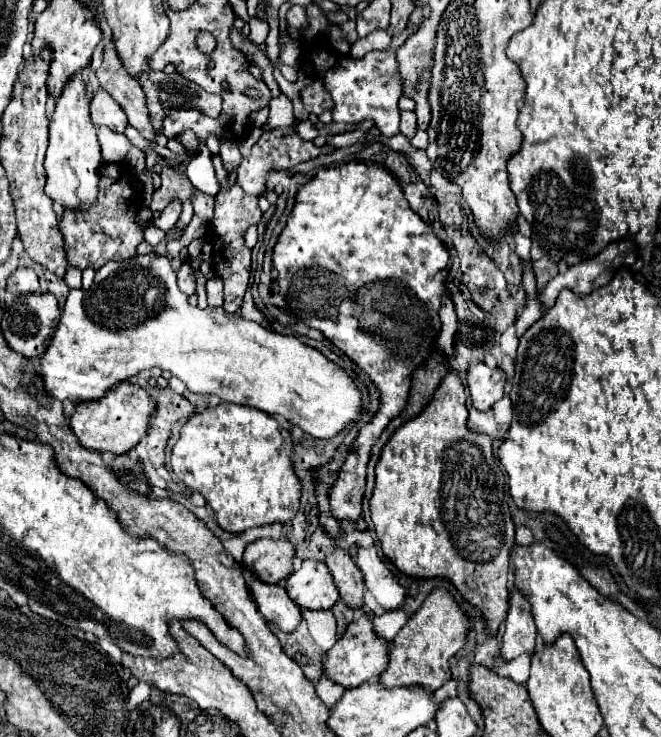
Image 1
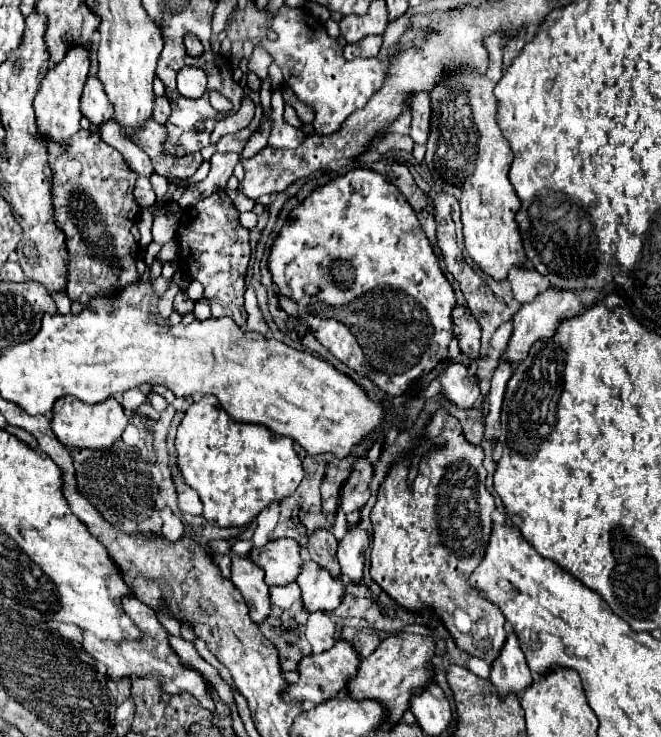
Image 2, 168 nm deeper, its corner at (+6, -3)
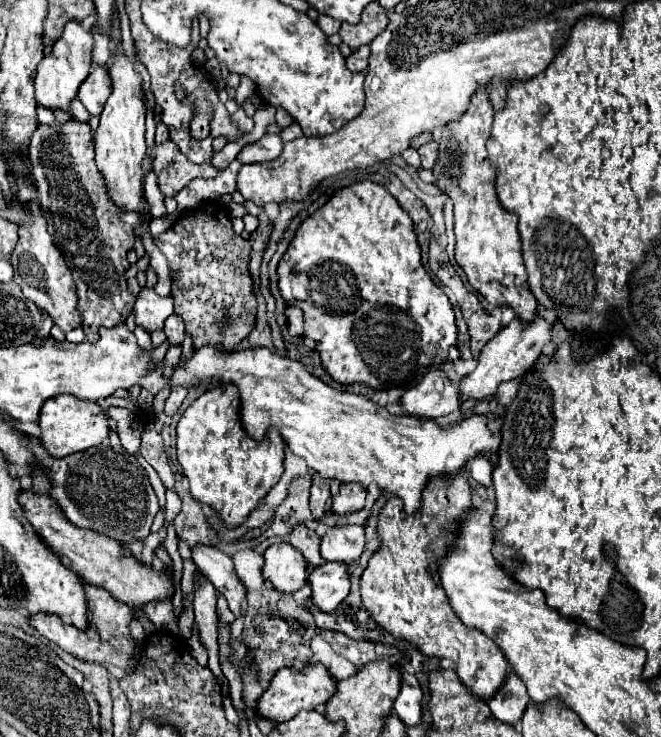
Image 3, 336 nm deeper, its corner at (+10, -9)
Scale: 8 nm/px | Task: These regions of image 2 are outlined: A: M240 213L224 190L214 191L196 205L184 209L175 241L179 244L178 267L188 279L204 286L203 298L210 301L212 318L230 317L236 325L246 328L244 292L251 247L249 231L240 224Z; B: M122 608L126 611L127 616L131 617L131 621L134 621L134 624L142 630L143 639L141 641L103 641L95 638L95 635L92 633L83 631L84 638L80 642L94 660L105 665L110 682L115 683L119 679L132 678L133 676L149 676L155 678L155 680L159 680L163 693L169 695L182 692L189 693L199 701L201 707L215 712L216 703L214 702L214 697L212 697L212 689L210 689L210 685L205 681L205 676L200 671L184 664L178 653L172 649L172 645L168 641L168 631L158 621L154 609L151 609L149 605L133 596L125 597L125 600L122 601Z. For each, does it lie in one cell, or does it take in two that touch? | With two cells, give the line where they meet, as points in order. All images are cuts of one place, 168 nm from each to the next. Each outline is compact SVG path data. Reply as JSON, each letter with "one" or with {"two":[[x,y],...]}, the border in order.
{"A":"one","B":"one"}

